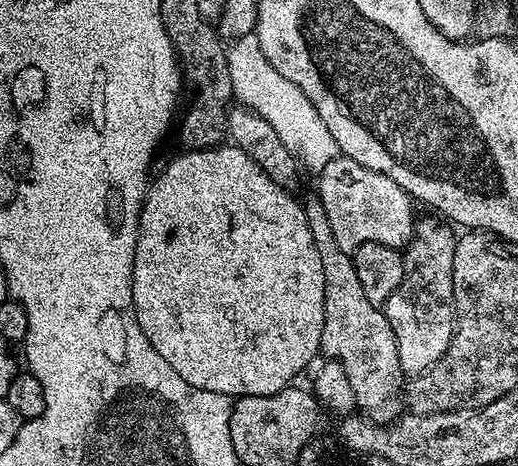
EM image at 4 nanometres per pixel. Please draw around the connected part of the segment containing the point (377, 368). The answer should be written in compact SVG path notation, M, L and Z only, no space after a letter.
M311 195L305 201L305 208L307 222L317 243L317 255L321 255L321 271L325 271L325 319L319 348L322 356L339 361L341 367L345 367L345 375L353 387L355 409L376 426L386 426L400 416L401 386L405 381L401 359L397 359L397 339L393 335L393 327L389 327L386 312L365 299L352 254L337 247L333 227L329 227L325 207L318 196Z

